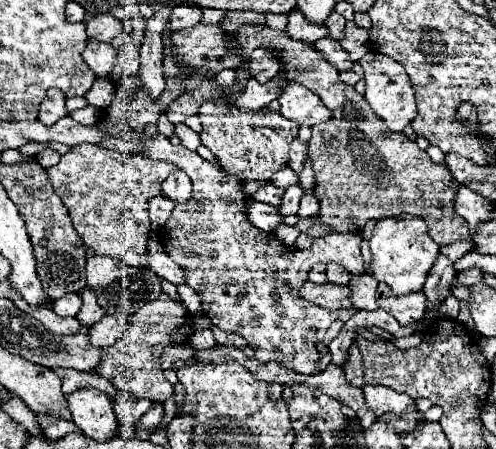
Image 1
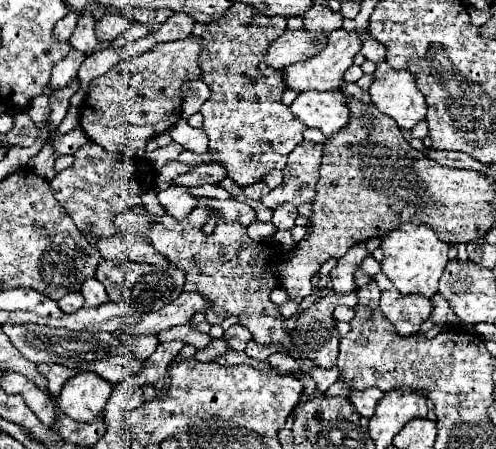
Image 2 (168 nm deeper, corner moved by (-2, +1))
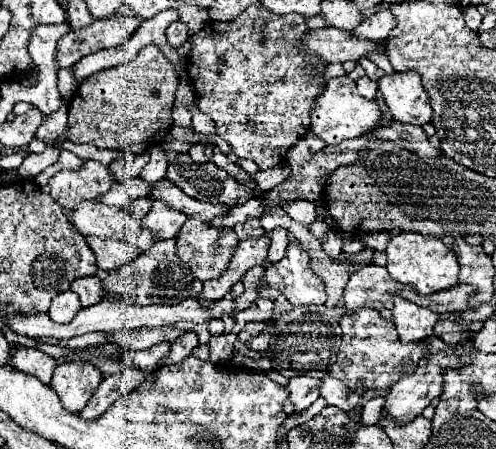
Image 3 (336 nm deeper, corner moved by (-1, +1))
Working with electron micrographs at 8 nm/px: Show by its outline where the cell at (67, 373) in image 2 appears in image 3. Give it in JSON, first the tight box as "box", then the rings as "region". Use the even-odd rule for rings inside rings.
{"box":[10,347,58,385],"region":[[[14,347],[12,349],[12,361],[10,361],[18,371],[34,375],[42,383],[50,385],[54,369],[58,367],[58,361],[38,349],[30,347]]]}

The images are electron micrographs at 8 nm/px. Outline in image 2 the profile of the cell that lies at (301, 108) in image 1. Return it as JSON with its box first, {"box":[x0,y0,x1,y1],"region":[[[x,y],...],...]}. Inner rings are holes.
{"box":[289,91,351,137],"region":[[[303,91],[289,109],[307,127],[319,129],[325,137],[345,129],[351,117],[343,91]]]}

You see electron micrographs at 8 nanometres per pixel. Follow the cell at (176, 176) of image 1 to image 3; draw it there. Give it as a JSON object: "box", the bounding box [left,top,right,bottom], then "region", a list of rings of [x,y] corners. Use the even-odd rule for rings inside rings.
{"box":[142,201,186,239],"region":[[[154,201],[152,209],[148,211],[148,215],[142,219],[142,225],[146,225],[148,229],[152,229],[156,233],[158,239],[172,239],[180,225],[186,221],[186,215],[172,209],[168,203],[164,201]]]}

